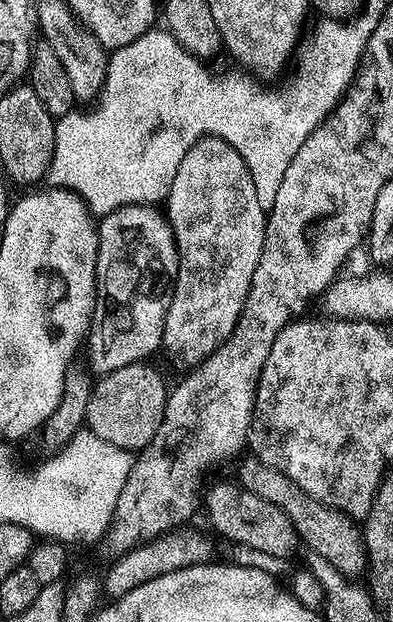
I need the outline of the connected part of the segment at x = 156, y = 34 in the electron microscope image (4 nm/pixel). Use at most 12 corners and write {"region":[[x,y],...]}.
{"region":[[376,16],[320,18],[280,87],[167,29],[58,116],[52,188],[159,205],[210,137],[270,209],[355,82]]}

